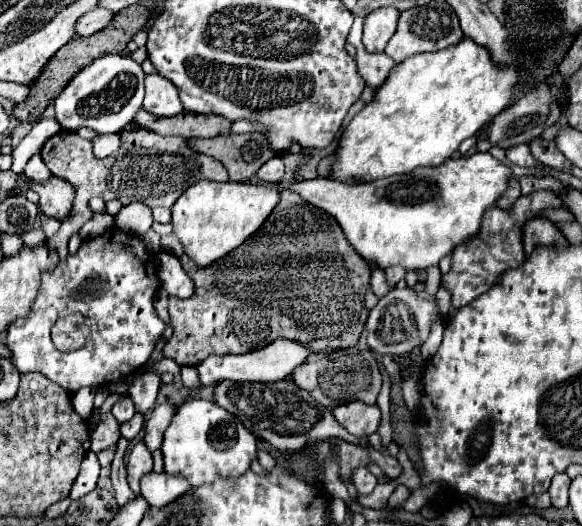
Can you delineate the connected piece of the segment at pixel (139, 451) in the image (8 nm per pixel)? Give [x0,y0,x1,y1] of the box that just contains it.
[127,442,153,494]

